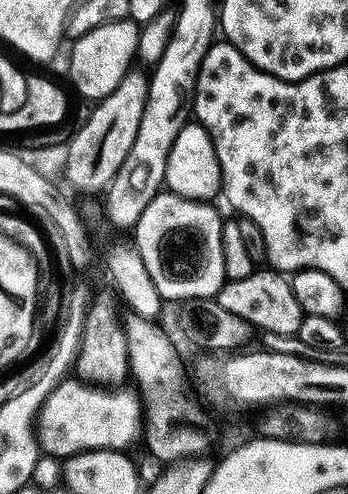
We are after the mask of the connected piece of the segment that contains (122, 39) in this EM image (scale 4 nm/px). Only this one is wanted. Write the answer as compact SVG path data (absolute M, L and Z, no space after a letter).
M122 16L117 20L91 25L85 32L79 33L82 35L75 40L70 50L70 78L84 97L93 100L108 97L117 90L123 78L131 73L130 61L135 61L138 52L139 29L139 23Z

